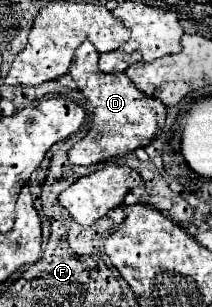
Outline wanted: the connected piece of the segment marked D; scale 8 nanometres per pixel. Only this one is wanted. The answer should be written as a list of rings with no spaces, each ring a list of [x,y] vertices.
[[[83,42],[75,50],[75,58],[69,70],[77,88],[89,100],[89,106],[93,106],[93,122],[89,132],[85,134],[85,138],[75,142],[67,152],[69,162],[79,166],[105,162],[109,158],[129,154],[135,148],[147,146],[159,132],[161,120],[165,120],[165,106],[161,100],[137,90],[137,86],[133,86],[133,82],[123,72],[103,74],[97,68],[97,60],[99,52],[91,46],[91,42]]]

